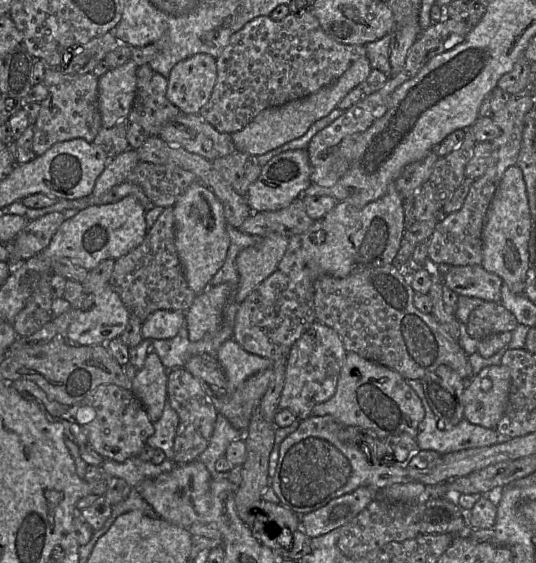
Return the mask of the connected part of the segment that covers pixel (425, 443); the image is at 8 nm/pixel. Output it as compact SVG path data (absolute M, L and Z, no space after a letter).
M406 380L421 400L425 416L419 423L416 441L419 450L436 451L441 455L461 450L486 447L503 443L510 438L496 429L485 428L462 419L451 429L439 429L437 417L433 414L425 398L420 380Z

